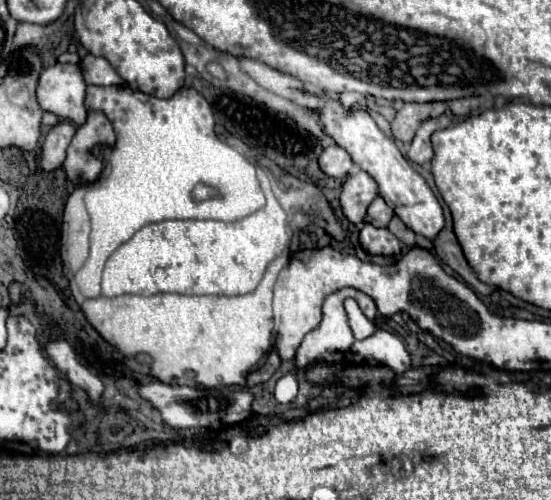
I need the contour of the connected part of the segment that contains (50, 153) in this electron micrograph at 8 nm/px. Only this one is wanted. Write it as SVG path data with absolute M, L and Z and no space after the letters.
M60 122L46 134L46 140L42 146L42 156L40 156L42 170L52 172L64 164L66 148L68 148L74 132L76 132L76 128L70 122Z

